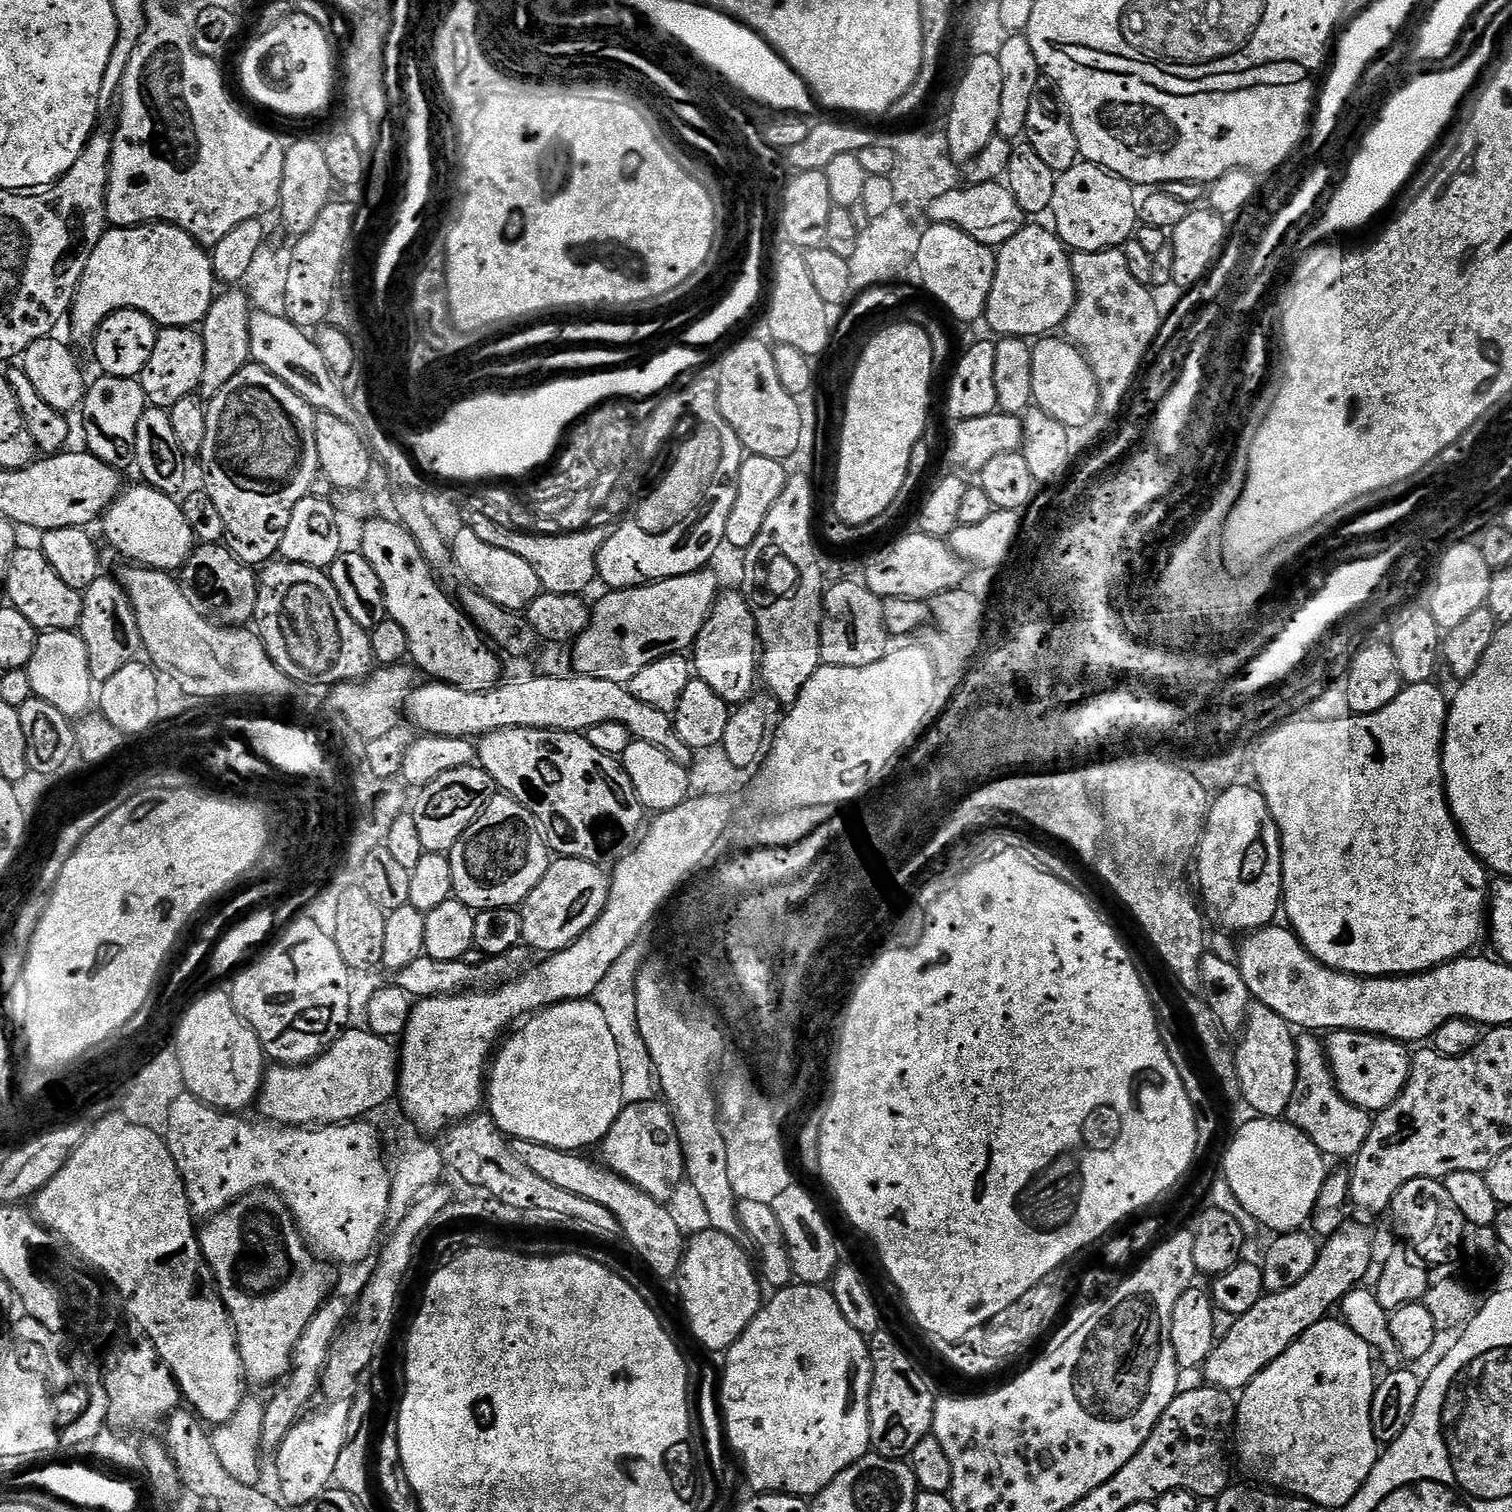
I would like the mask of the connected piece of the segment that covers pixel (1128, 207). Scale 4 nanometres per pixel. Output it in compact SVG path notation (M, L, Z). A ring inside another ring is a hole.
M1077 162L1070 170L1059 173L1054 186L1054 202L1050 209L1051 223L1064 247L1072 252L1101 252L1107 248L1119 248L1133 239L1138 227L1137 189L1115 172L1108 172L1099 164Z

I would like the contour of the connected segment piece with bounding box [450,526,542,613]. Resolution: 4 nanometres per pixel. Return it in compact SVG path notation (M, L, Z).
M457 527L456 537L451 537L452 563L465 576L467 583L477 588L490 602L498 602L511 612L523 613L542 594L538 574L534 574L534 566L518 558L518 554L510 554L510 550L502 550L498 546L490 546L482 542L474 530Z

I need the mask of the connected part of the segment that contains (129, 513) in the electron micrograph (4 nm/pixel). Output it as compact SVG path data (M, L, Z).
M143 482L137 484L137 488L125 487L104 513L104 536L112 543L113 550L121 552L128 559L125 561L133 565L157 568L159 572L169 574L179 573L198 544L186 523L186 514L182 514L179 503L173 497Z

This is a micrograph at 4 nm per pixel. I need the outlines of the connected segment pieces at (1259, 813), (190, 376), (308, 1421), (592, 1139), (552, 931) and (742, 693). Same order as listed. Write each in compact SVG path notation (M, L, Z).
M1237 782L1232 788L1219 793L1211 801L1208 822L1204 826L1204 836L1200 839L1198 864L1200 860L1200 892L1203 903L1208 903L1207 911L1216 915L1216 920L1232 932L1251 934L1269 927L1282 908L1284 895L1284 871L1280 849L1280 831L1276 819L1270 814L1268 803L1259 787L1247 788L1244 782Z
M195 327L160 328L156 333L154 354L138 377L145 401L154 408L172 408L174 402L199 393L202 382L202 365L206 363L204 340Z
M333 1401L328 1408L312 1417L303 1417L285 1436L274 1458L281 1481L279 1495L285 1505L303 1508L326 1492L333 1483L336 1463L349 1441L348 1422L351 1405Z
M592 998L568 1000L535 1013L531 1018L525 1019L520 1027L517 1027L499 1045L498 1051L495 1053L494 1059L490 1064L490 1079L486 1084L486 1100L488 1104L492 1103L490 1115L495 1120L496 1125L509 1138L529 1140L531 1143L541 1144L544 1147L559 1148L561 1151L568 1153L582 1150L578 1148L588 1148L591 1144L599 1145L603 1141L605 1134L612 1129L614 1122L620 1117L620 1111L625 1106L623 1100L623 1074L618 1058L618 1047L617 1043L614 1042L613 1033L610 1031L610 1025L606 1022L602 1010L599 1009L599 1006L597 1006Z
M573 856L556 858L548 865L542 882L526 897L518 911L522 918L523 943L542 954L553 954L568 948L584 932L594 926L607 905L610 876L591 860L576 860Z
M724 590L717 596L696 639L695 652L695 675L729 706L739 706L755 693L752 691L756 684L758 688L758 633L743 591Z

